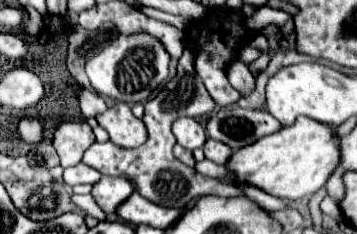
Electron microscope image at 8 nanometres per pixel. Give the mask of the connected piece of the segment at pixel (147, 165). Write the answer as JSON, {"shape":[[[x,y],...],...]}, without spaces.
{"shape":[[[188,40],[184,54],[178,62],[178,72],[176,76],[164,86],[164,90],[154,98],[146,102],[146,112],[144,112],[144,122],[148,122],[148,140],[134,148],[134,150],[114,150],[114,144],[108,140],[104,144],[94,142],[82,162],[96,168],[100,174],[106,176],[124,176],[134,184],[134,190],[140,192],[144,198],[150,202],[156,202],[160,206],[172,206],[172,208],[184,208],[192,198],[198,196],[240,196],[242,192],[236,190],[232,184],[224,184],[214,178],[206,178],[198,174],[194,168],[184,166],[180,160],[174,158],[172,146],[176,144],[176,138],[172,134],[172,122],[182,116],[202,116],[208,114],[214,108],[212,98],[208,98],[208,92],[200,80],[200,76],[194,70],[194,44]]]}

